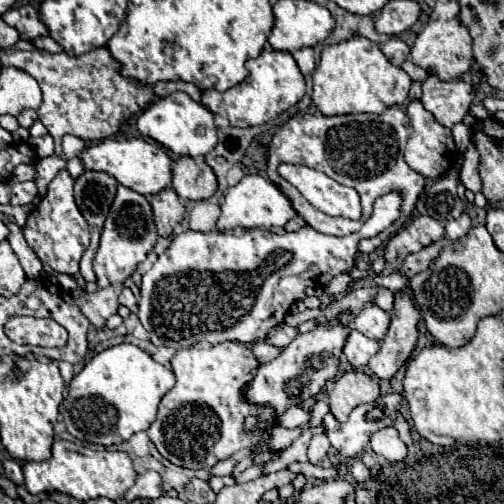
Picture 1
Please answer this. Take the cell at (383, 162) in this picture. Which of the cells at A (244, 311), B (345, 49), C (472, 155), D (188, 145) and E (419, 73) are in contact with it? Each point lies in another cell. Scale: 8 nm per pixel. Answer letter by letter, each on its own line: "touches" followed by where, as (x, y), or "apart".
A: touches (367, 218)
B: touches (357, 113)
C: apart
D: apart
E: apart

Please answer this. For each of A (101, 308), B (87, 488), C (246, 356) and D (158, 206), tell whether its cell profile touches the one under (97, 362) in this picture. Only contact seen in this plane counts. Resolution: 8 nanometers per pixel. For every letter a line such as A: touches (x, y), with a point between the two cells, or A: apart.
A: apart
B: touches (94, 445)
C: touches (162, 397)
D: apart

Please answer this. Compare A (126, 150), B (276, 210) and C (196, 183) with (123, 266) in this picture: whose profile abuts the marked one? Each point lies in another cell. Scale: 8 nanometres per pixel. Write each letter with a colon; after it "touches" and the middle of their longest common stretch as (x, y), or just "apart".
A: touches (132, 189)
B: apart
C: apart

